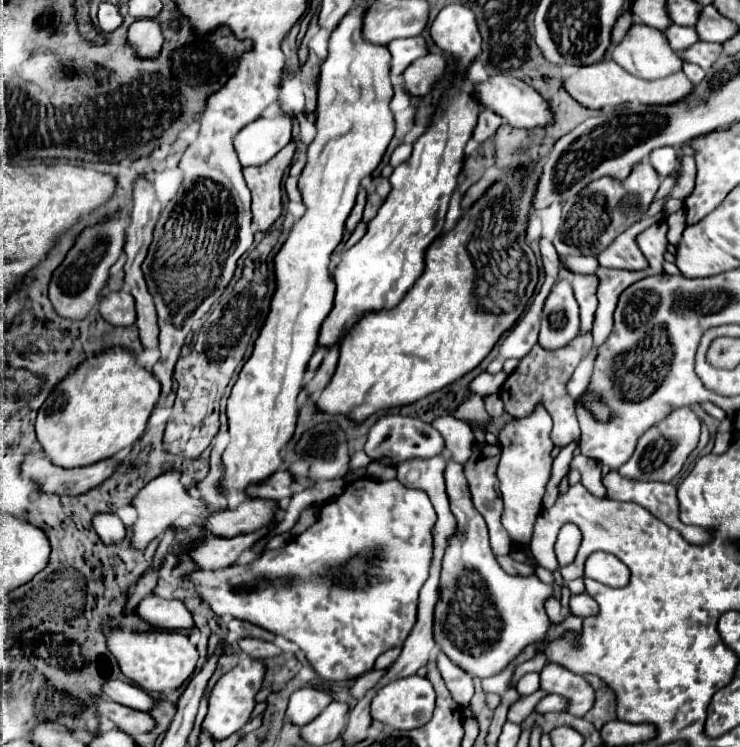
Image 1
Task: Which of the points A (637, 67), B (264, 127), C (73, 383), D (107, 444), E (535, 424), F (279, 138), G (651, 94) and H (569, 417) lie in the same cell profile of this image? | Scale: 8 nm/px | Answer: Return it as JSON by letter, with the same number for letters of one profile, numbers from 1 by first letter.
{"A":1,"B":2,"C":3,"D":3,"E":4,"F":2,"G":5,"H":6}

